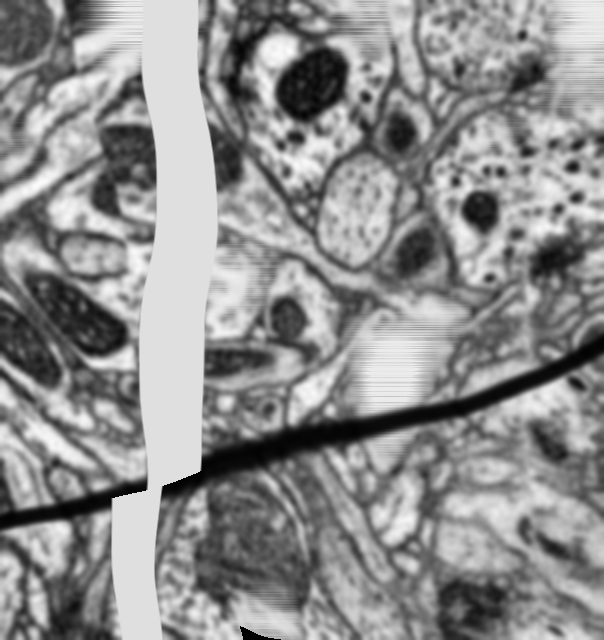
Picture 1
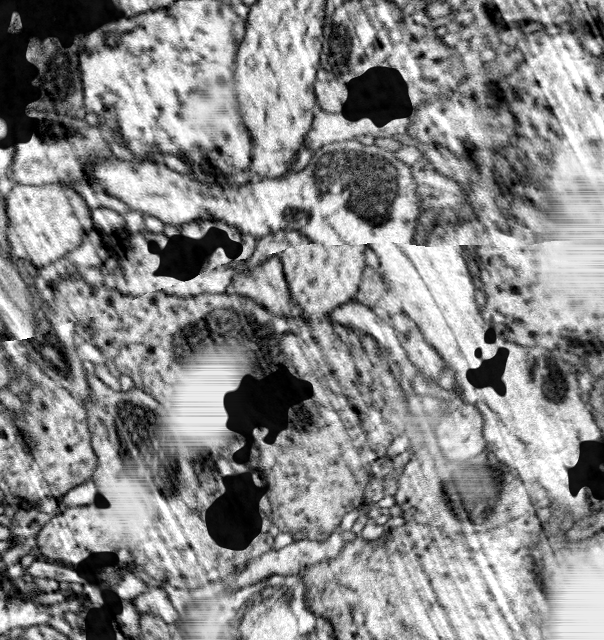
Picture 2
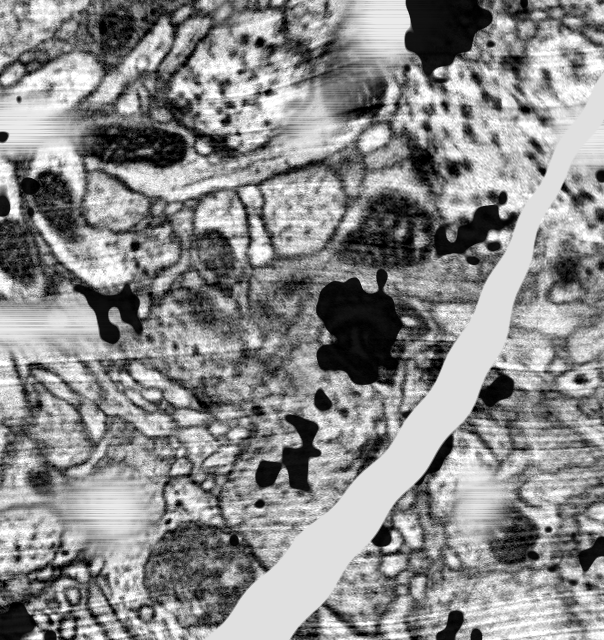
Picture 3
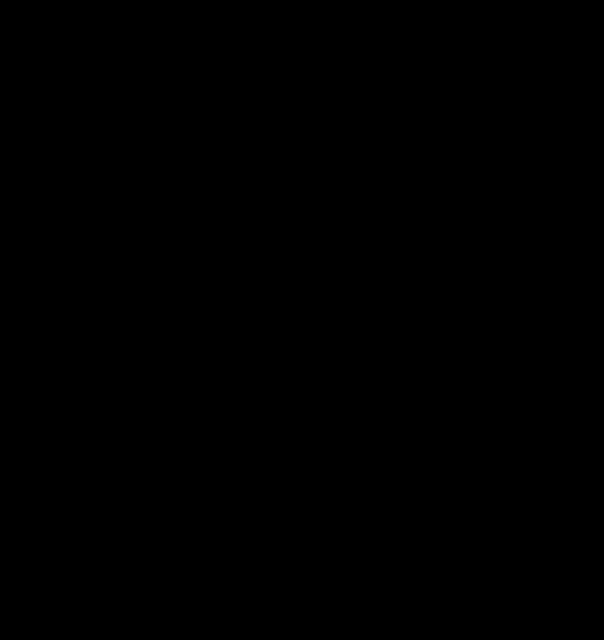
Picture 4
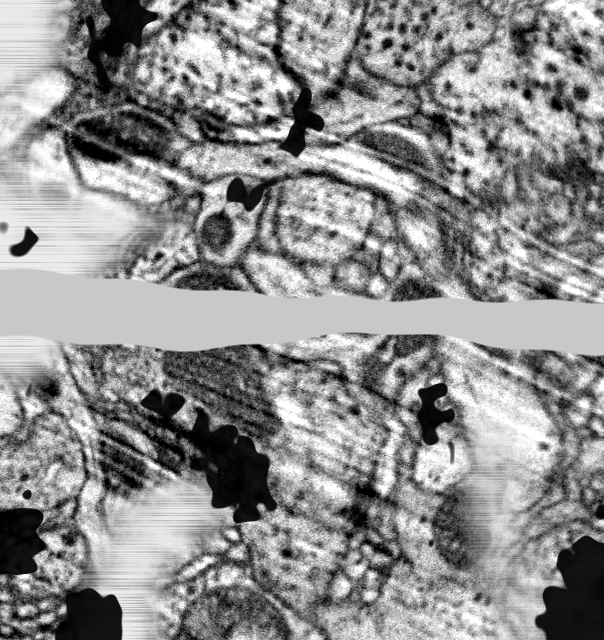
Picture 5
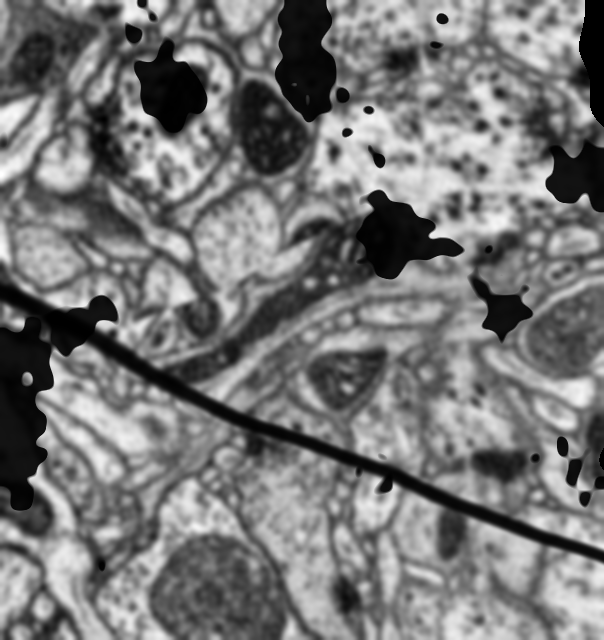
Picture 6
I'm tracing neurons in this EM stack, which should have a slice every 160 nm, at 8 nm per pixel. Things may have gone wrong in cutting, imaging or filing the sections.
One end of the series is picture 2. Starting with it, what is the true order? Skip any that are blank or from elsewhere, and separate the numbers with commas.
2, 5, 3, 6, 1

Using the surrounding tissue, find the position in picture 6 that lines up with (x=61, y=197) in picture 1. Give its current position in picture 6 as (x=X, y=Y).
(x=22, y=202)

